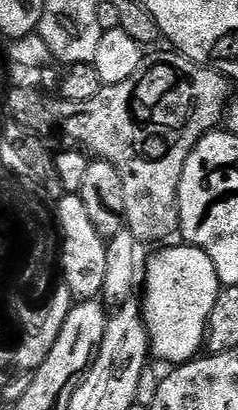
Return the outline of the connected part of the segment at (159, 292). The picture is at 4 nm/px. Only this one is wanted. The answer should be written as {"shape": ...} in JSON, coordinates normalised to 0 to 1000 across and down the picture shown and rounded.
{"shape":[[[748,590],[735,605],[681,605],[668,602],[647,627],[630,637],[609,637],[605,644],[605,693],[613,683],[613,724],[592,724],[588,749],[597,756],[597,778],[613,785],[613,812],[630,820],[630,856],[651,871],[668,868],[681,878],[702,878],[702,890],[744,893],[752,888],[777,888],[790,878],[811,878],[853,856],[857,832],[866,824],[866,798],[882,783],[882,768],[891,766],[891,746],[908,746],[908,727],[924,710],[924,695],[916,690],[916,671],[908,659],[891,649],[891,639],[874,629],[874,620],[857,620],[857,610],[815,605],[807,598],[777,590]]]}

